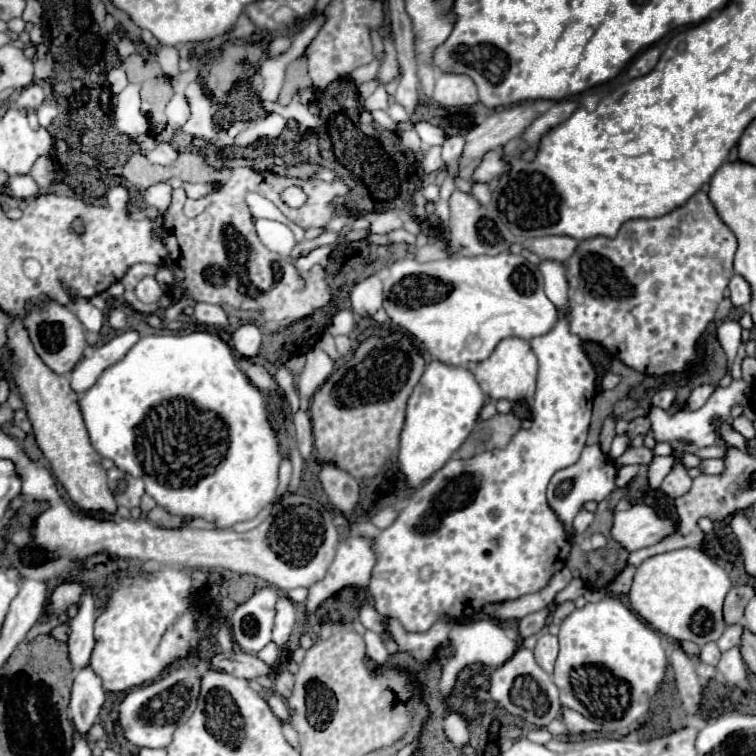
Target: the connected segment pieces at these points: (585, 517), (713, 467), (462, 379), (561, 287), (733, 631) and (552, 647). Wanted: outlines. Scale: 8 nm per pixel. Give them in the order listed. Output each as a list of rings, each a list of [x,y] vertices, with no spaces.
[[[582,510],[575,517],[575,531],[577,533],[581,533],[581,531],[585,531],[589,525],[591,525],[591,521],[593,521],[593,513],[591,511]]]
[[[701,459],[699,469],[709,475],[719,475],[723,471],[723,461],[721,459]]]
[[[429,361],[421,381],[409,397],[399,443],[399,469],[407,477],[409,487],[419,487],[451,459],[453,451],[457,451],[473,431],[483,403],[485,393],[469,369]]]
[[[541,261],[539,265],[543,279],[545,279],[545,293],[555,301],[559,309],[567,309],[567,279],[565,267],[557,261]]]
[[[731,625],[725,629],[725,633],[719,637],[717,645],[721,651],[727,651],[731,647],[737,647],[739,645],[739,637],[741,637],[741,631],[743,631],[743,625]]]
[[[551,633],[539,635],[537,645],[535,645],[535,649],[533,649],[533,655],[535,655],[537,665],[539,665],[543,671],[551,673],[551,669],[553,669],[553,665],[555,665],[557,653],[559,653],[559,641],[557,641],[557,637],[551,635]]]

